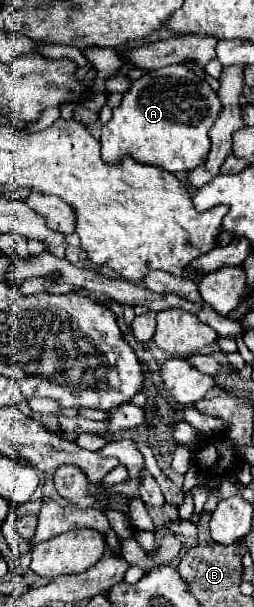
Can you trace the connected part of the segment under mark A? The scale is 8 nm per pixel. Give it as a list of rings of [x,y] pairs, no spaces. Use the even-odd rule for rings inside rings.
[[[167,65],[161,69],[147,71],[141,79],[131,83],[131,89],[123,93],[123,101],[119,107],[113,109],[113,117],[109,123],[103,125],[101,131],[101,155],[103,161],[115,163],[123,155],[131,155],[139,163],[157,165],[169,173],[187,173],[205,163],[209,151],[211,151],[211,139],[209,129],[217,121],[221,113],[221,101],[217,91],[211,89],[211,85],[197,77],[189,67],[185,65]]]

